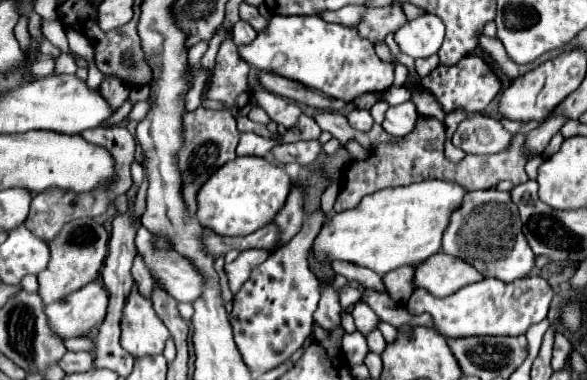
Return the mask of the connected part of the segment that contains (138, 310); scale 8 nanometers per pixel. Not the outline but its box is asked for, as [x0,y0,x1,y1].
[120,289,170,359]

